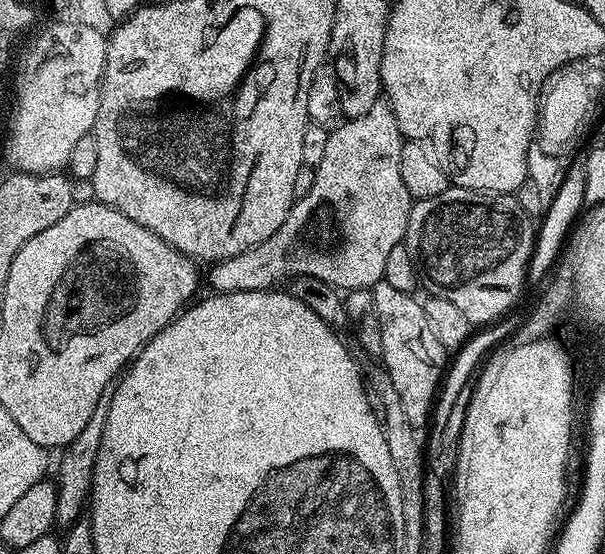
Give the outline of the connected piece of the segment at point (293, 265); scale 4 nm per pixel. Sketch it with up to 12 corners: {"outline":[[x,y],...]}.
{"outline":[[388,102],[329,131],[315,185],[217,293],[385,278],[415,200]]}

